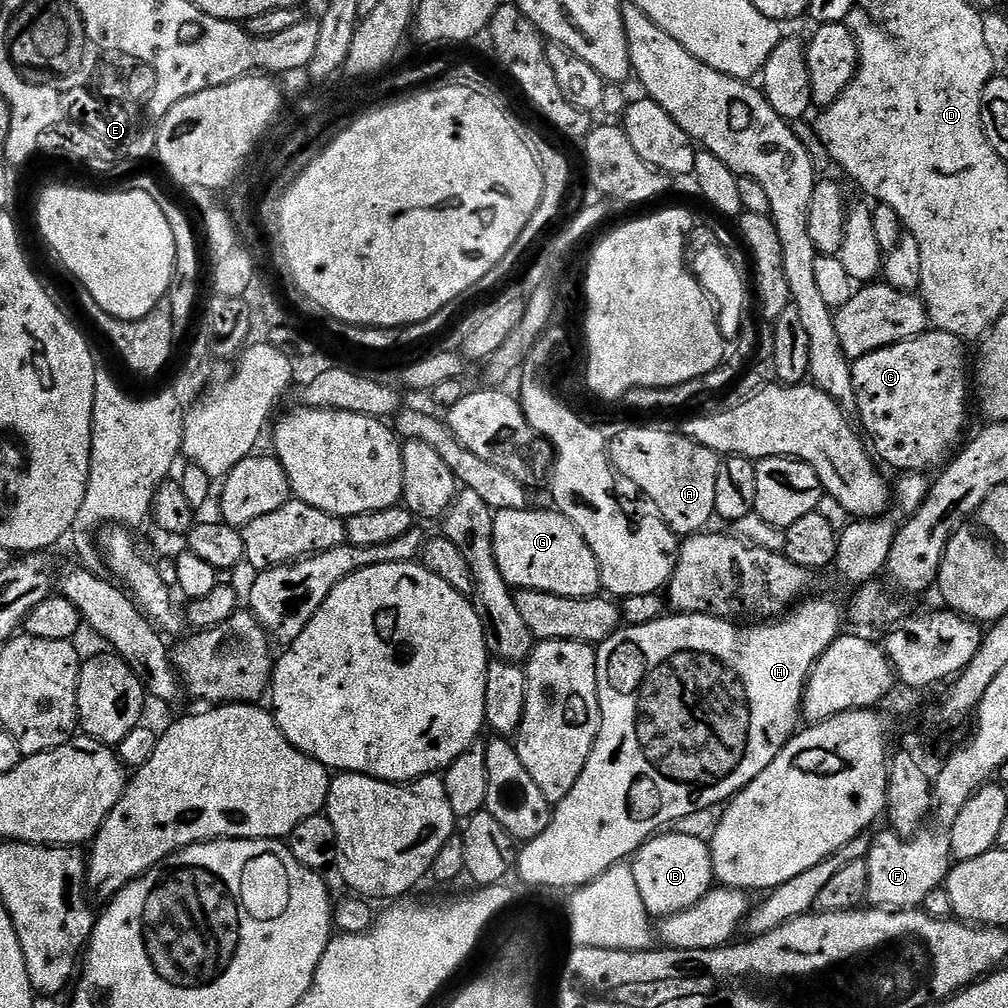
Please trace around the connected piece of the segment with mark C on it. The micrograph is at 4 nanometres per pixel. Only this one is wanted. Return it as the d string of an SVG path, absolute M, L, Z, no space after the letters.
M929 330L921 336L874 350L852 364L852 385L857 409L861 413L864 411L868 416L888 416L888 420L866 421L863 431L875 455L881 461L884 459L890 467L897 468L897 473L931 473L931 468L939 469L953 455L957 445L965 439L964 427L968 424L970 360L968 364L968 352L964 348L967 348L965 341L954 334Z

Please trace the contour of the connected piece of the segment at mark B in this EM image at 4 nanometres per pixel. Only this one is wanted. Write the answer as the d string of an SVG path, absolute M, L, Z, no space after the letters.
M668 830L647 840L631 857L634 882L638 886L638 894L642 894L642 902L649 916L673 916L694 906L694 902L712 891L712 849L707 839L700 839L699 835Z

